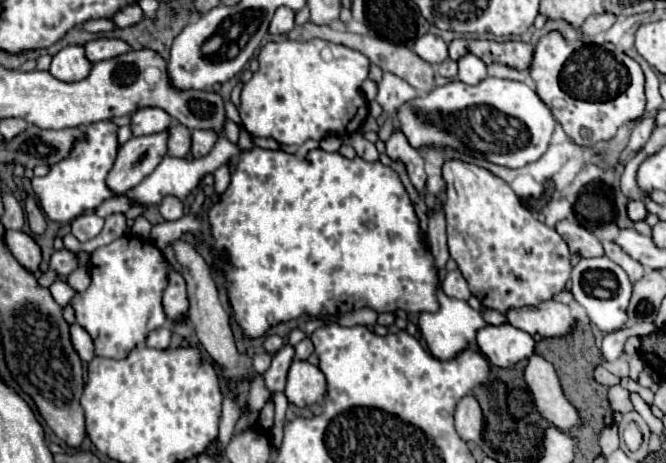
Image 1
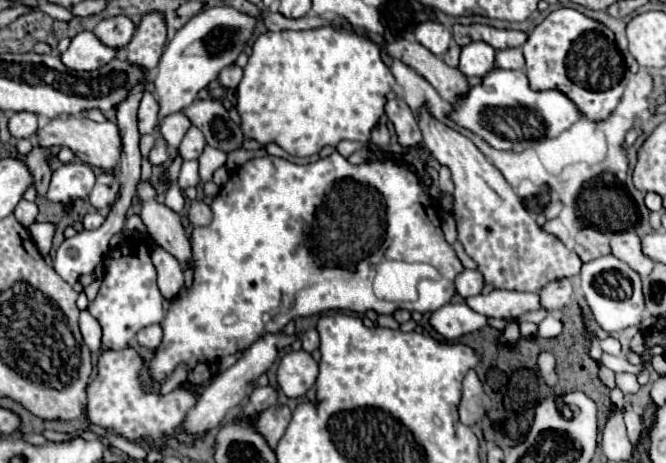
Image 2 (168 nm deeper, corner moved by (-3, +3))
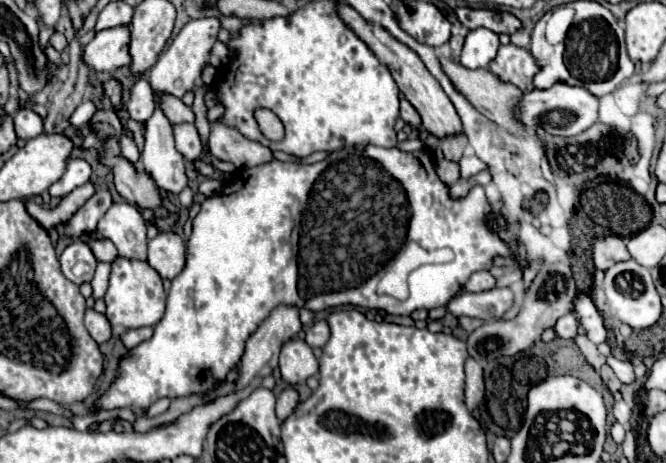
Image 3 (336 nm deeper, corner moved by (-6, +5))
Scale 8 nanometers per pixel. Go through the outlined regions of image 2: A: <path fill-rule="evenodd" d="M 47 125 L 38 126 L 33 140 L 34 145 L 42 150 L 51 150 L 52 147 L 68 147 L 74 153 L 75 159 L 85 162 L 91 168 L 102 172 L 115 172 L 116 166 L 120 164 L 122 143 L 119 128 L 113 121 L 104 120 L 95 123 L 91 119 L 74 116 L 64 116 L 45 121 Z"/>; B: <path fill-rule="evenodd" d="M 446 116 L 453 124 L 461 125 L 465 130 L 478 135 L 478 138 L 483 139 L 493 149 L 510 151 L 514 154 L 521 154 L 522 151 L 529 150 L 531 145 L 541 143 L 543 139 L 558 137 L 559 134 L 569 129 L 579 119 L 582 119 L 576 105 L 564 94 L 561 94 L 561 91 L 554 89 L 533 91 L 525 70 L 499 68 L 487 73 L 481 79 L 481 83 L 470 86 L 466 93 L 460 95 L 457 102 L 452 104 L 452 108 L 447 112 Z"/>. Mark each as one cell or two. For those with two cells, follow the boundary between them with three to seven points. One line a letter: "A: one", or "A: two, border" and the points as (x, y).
A: one
B: one

